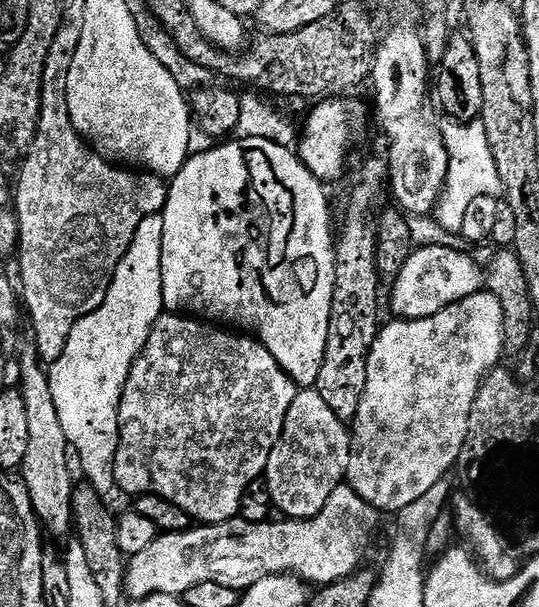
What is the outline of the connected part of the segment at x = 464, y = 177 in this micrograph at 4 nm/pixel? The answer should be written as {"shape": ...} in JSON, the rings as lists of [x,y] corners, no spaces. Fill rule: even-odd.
{"shape":[[[445,118],[439,128],[447,151],[448,171],[444,190],[441,191],[440,200],[436,204],[434,220],[436,219],[446,232],[456,237],[463,229],[467,206],[478,196],[495,194],[494,176],[497,167],[493,163],[493,151],[490,149],[482,119],[461,121]]]}

